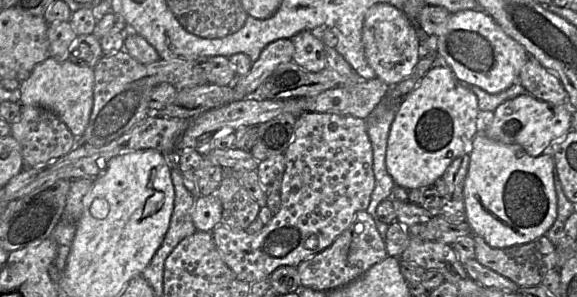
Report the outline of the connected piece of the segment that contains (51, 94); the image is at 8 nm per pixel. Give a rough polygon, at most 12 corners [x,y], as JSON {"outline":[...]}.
{"outline":[[48,57],[20,85],[22,106],[51,110],[76,139],[94,69]]}

